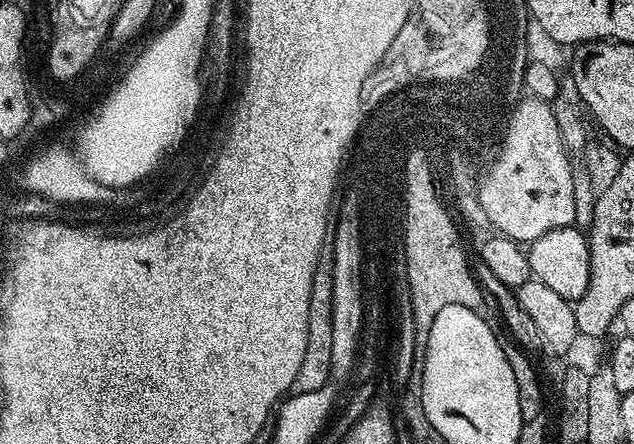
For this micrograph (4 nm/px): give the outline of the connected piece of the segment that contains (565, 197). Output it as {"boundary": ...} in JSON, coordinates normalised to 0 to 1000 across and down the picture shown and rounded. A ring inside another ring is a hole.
{"boundary":[[[831,218],[812,234],[812,243],[819,257],[808,279],[787,367],[774,394],[768,394],[757,457],[760,482],[768,484],[785,527],[798,529],[820,552],[834,552],[853,534],[853,525],[907,502],[904,390],[901,351],[888,333],[868,230]]]}

